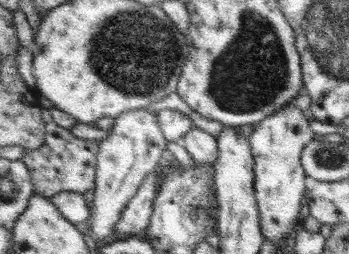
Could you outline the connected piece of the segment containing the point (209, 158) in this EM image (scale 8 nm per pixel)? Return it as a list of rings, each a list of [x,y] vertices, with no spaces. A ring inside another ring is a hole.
[[[193,127],[186,134],[182,146],[198,165],[214,165],[218,160],[219,142],[217,136],[212,136],[198,127]]]

